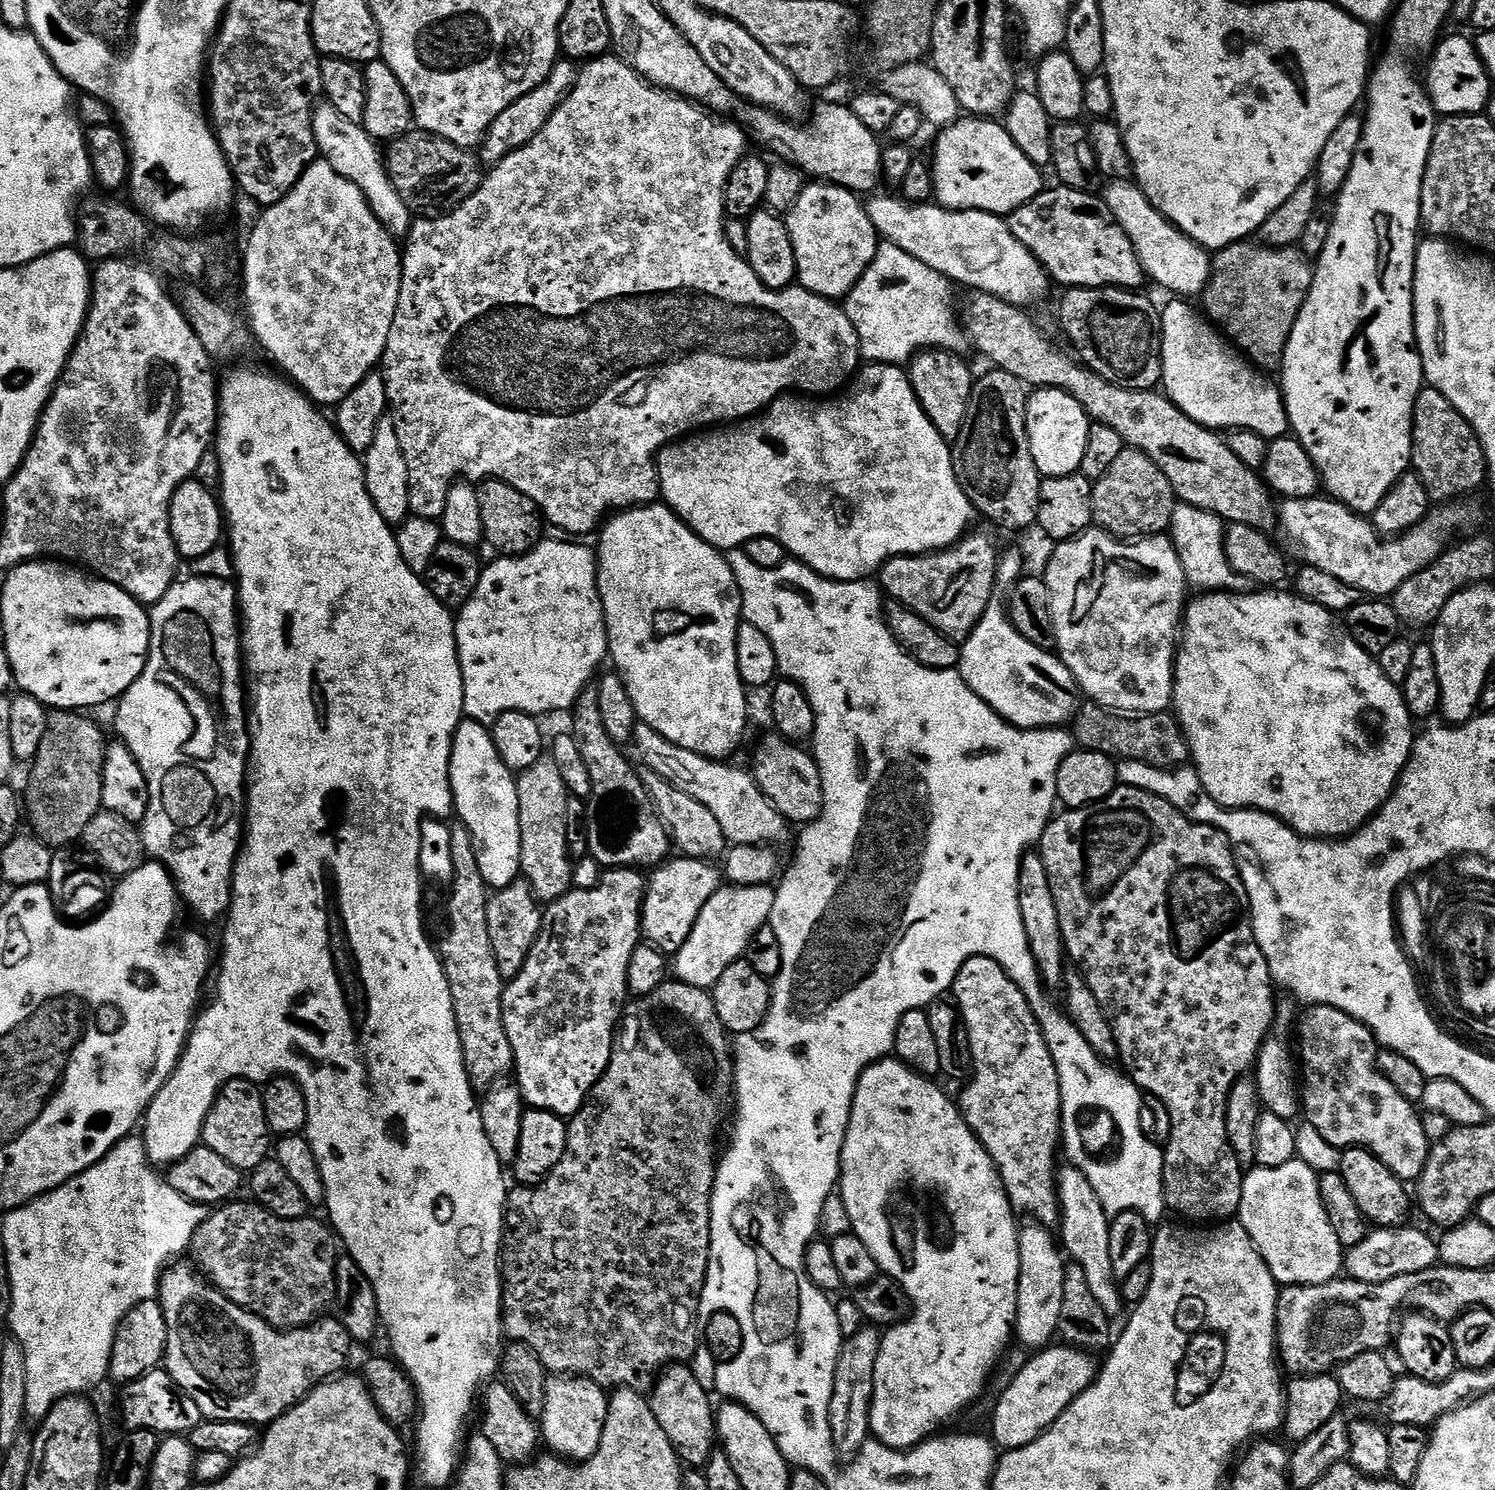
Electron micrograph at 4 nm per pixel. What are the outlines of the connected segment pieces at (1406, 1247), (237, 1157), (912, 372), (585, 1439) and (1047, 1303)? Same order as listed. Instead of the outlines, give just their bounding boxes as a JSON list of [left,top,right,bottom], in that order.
[[1343,1226,1441,1284],[202,1080,274,1174],[907,350,974,442],[538,1374,609,1462],[1014,1222,1066,1350]]

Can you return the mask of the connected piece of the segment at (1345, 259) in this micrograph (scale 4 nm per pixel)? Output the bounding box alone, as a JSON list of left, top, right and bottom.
[1282,56,1438,514]

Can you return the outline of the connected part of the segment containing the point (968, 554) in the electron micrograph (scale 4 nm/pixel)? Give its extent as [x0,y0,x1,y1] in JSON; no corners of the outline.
[878,531,997,642]

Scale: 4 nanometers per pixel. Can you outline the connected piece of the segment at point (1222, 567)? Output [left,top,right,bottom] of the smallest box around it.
[1170,502,1257,592]

